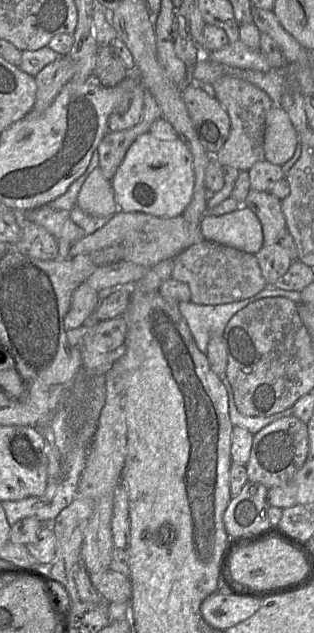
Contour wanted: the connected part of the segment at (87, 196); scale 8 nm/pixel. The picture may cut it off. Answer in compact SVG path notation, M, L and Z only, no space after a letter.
M97 166L84 182L78 197L77 206L85 213L97 216L112 216L118 209L114 199L112 183L106 179Z

